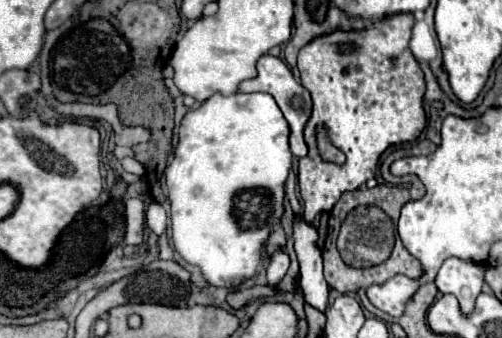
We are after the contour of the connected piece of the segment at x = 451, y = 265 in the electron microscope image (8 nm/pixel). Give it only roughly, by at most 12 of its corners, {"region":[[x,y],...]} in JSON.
{"region":[[451,257],[435,285],[457,297],[471,315],[481,293],[483,271],[471,261]]}

